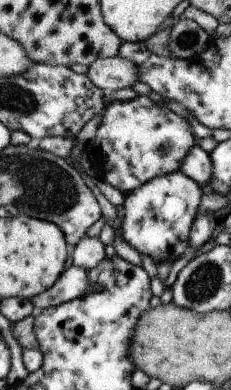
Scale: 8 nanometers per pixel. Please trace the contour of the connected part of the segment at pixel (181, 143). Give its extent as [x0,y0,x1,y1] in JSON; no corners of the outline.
[98,91,195,195]

